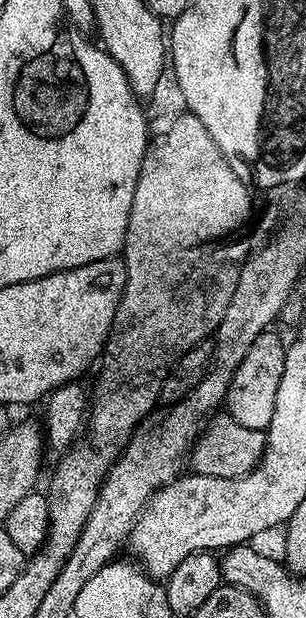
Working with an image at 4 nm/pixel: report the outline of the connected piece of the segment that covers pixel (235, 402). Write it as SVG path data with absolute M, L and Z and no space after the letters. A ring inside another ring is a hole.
M275 331L262 333L253 339L253 347L245 354L241 367L233 375L227 388L226 412L241 427L266 431L273 419L273 407L277 407L277 386L281 383L281 371L285 371L287 345Z

